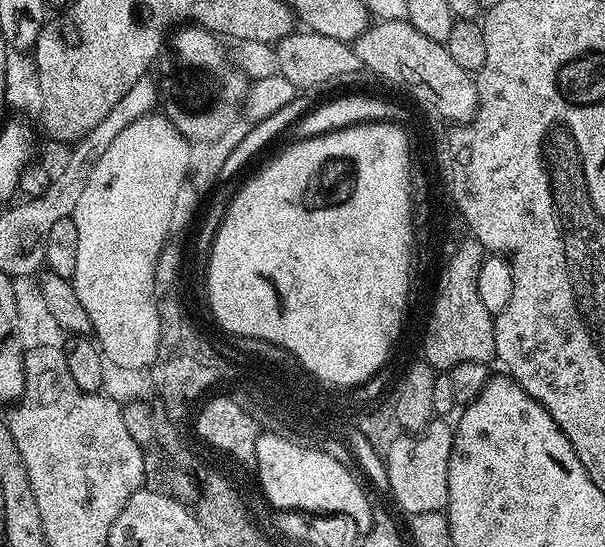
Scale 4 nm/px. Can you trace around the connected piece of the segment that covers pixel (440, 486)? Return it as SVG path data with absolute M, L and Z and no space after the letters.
M432 418L424 431L399 433L385 454L390 498L408 516L443 511L447 505L449 457L455 451L455 428L439 418Z

